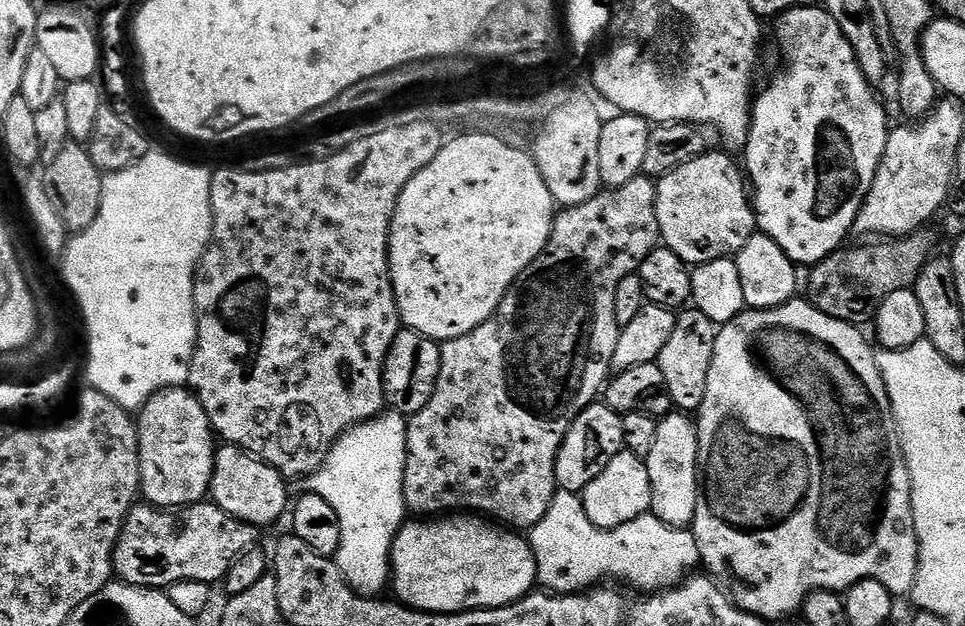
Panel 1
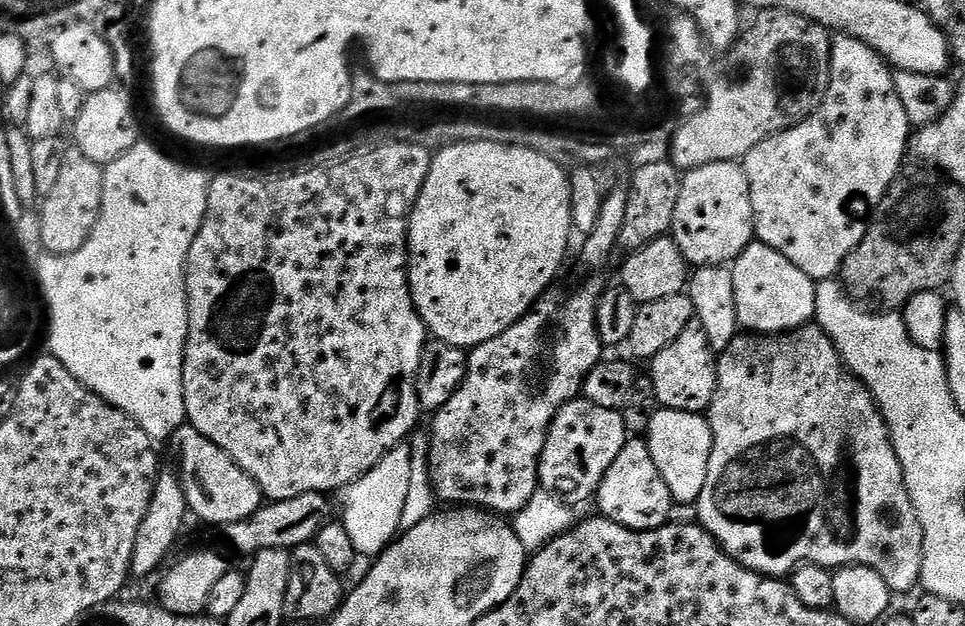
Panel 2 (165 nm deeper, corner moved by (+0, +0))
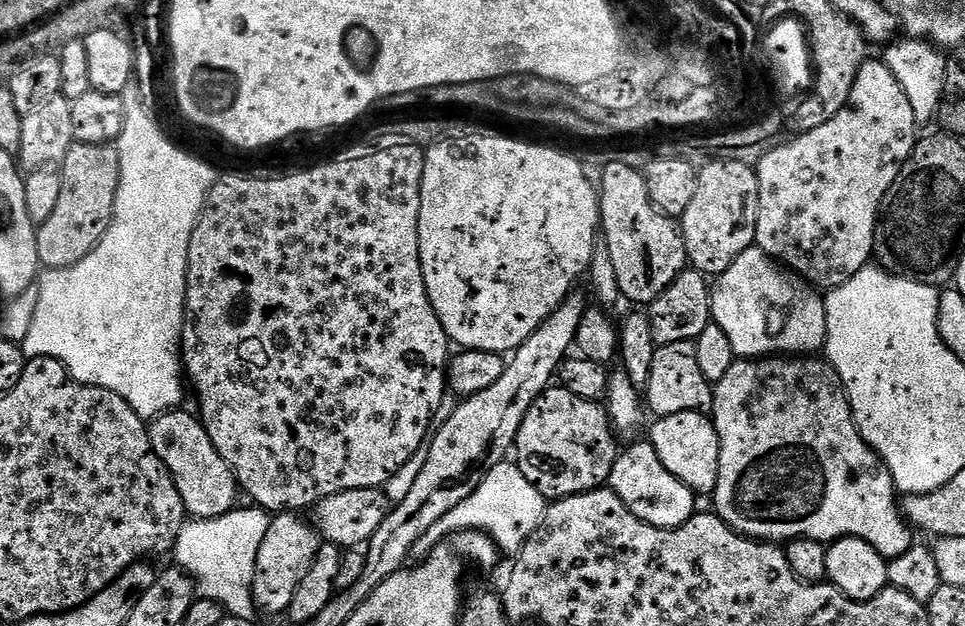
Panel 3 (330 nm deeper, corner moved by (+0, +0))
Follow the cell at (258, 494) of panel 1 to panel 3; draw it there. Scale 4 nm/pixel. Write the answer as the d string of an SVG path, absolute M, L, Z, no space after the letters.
M184 411L164 412L151 421L148 429L150 442L166 470L170 470L174 486L178 486L178 494L182 494L185 513L198 520L218 518L237 507L236 473L224 461L222 454L214 450L214 442L210 442L210 434L205 430L199 415L192 413L191 416Z

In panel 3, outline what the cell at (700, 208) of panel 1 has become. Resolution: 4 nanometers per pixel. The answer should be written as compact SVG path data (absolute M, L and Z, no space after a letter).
M715 160L705 165L697 175L694 198L686 206L686 214L679 217L680 230L684 234L684 245L688 263L695 271L703 272L709 278L719 278L747 248L756 243L758 222L758 178L756 169L743 160Z

